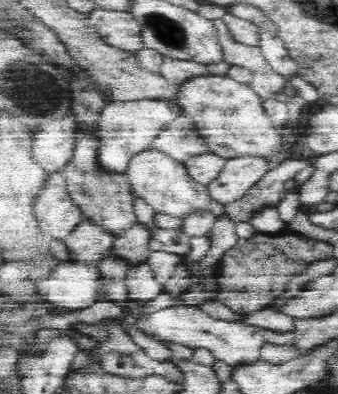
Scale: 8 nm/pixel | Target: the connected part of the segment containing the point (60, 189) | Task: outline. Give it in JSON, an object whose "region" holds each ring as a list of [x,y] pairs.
{"region":[[[63,170],[48,174],[46,186],[40,191],[33,208],[42,232],[55,241],[63,241],[84,220],[83,213],[68,194]]]}

